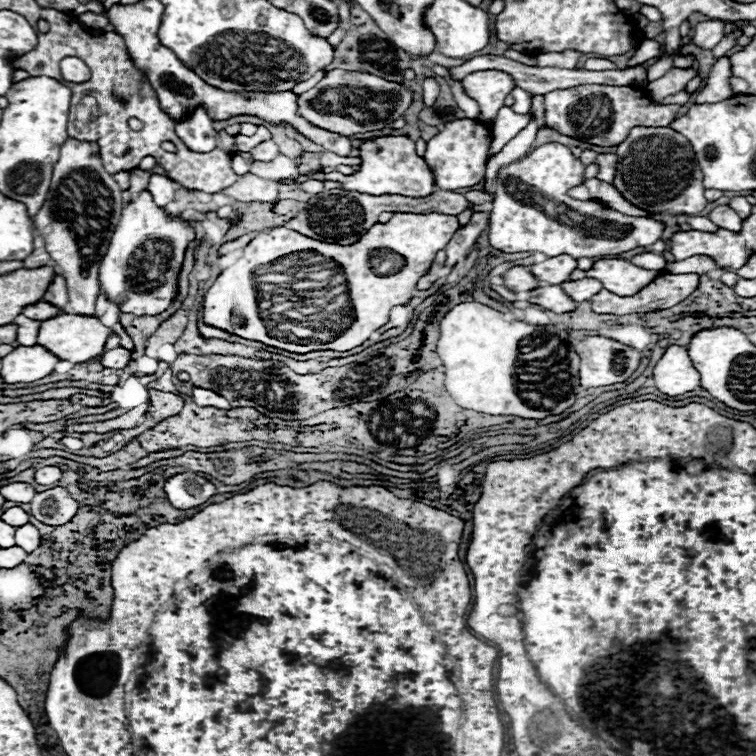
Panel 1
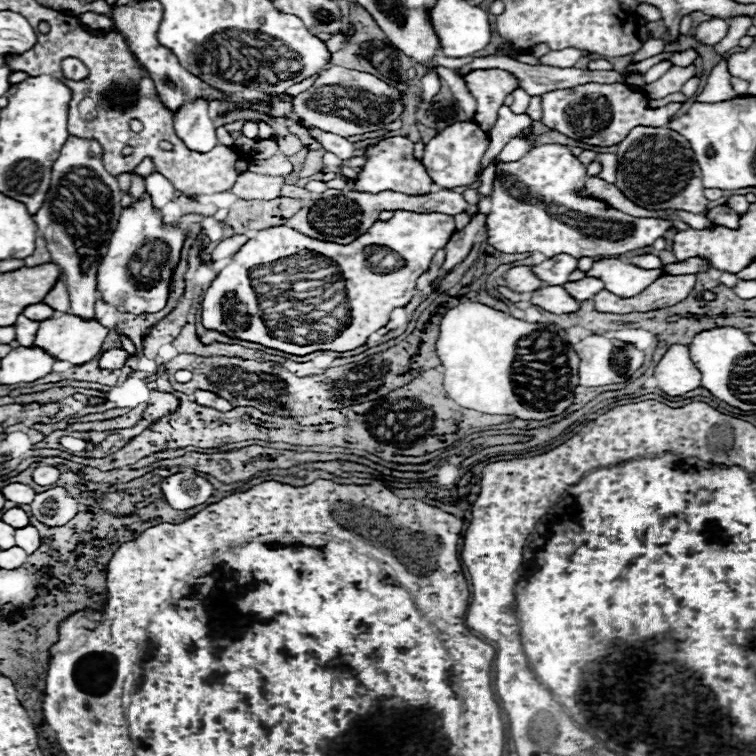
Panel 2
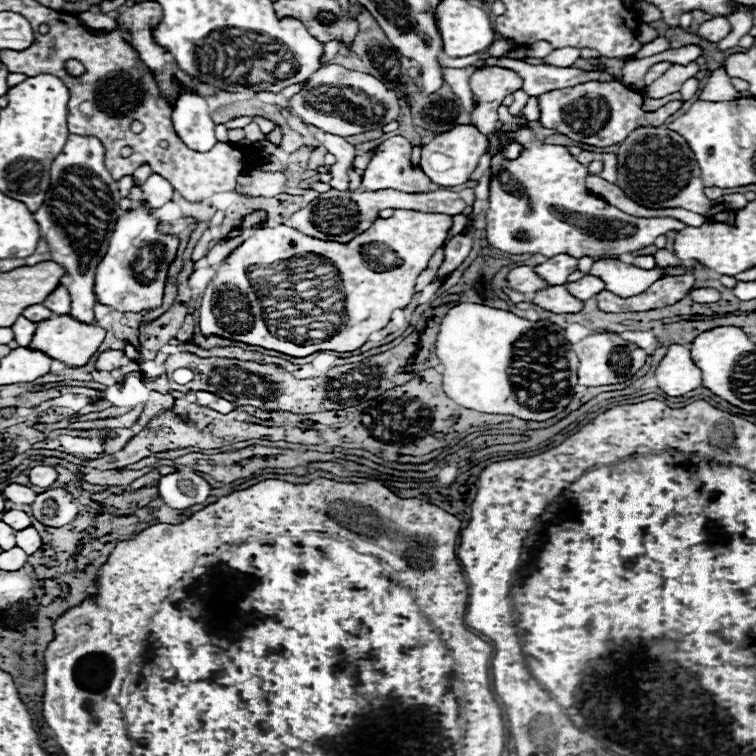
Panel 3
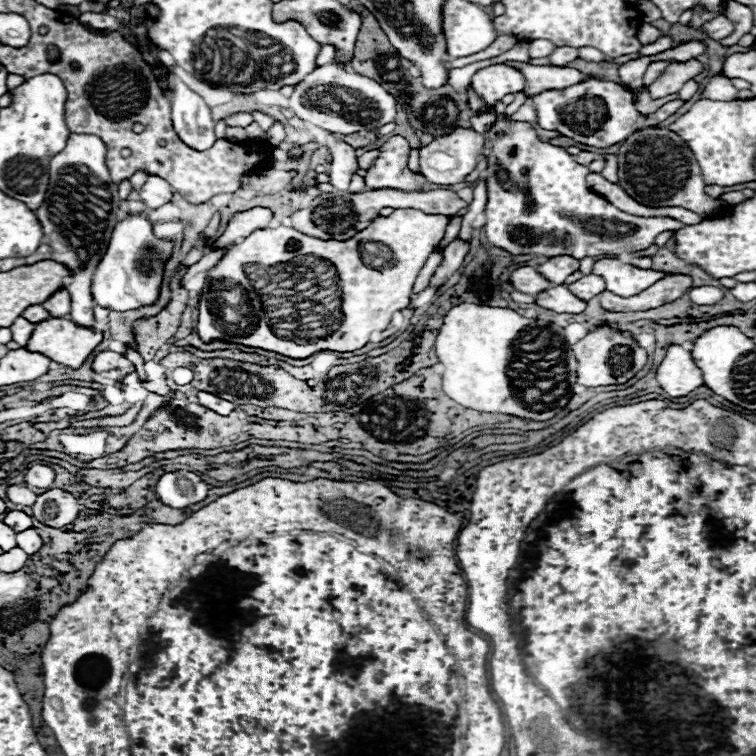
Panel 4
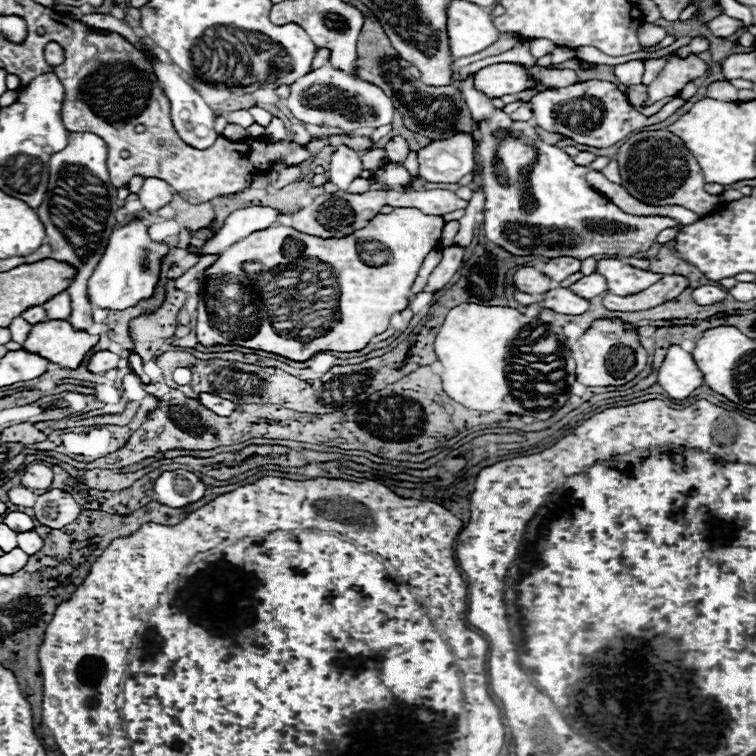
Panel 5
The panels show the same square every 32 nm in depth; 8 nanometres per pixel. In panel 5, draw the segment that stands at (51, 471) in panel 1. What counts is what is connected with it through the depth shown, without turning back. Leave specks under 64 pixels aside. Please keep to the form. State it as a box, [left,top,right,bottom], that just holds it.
[20,464,54,490]

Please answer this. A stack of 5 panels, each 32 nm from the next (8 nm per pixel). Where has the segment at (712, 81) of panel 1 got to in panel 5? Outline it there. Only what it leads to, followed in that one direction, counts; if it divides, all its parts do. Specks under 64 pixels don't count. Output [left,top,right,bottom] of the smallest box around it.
[708,82,738,102]

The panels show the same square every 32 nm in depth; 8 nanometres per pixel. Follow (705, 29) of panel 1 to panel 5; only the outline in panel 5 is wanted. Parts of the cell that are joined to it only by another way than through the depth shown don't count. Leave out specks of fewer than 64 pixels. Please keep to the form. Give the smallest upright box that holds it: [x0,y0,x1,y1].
[708,14,742,38]

